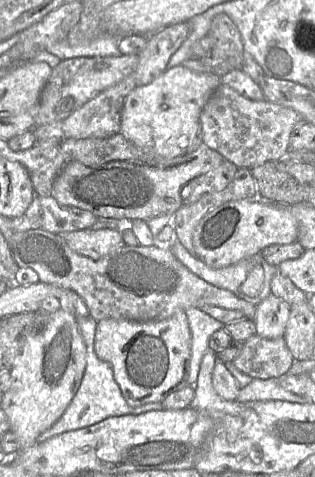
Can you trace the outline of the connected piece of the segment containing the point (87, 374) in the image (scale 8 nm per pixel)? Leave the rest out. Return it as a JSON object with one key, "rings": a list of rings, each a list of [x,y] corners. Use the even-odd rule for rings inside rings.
{"rings":[[[89,315],[84,318],[78,318],[78,326],[86,345],[86,367],[81,384],[63,415],[57,422],[55,422],[49,429],[38,437],[37,442],[45,441],[68,431],[94,425],[112,416],[122,416],[128,414],[137,415],[149,411],[164,410],[161,402],[148,403],[137,407],[130,406],[124,399],[120,387],[114,379],[111,365],[99,359],[95,353],[97,321]]]}

